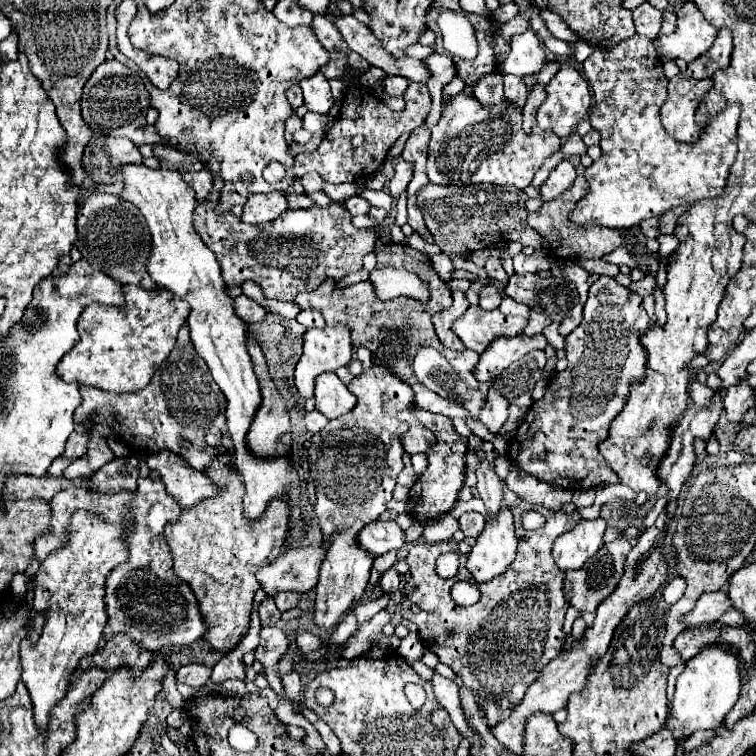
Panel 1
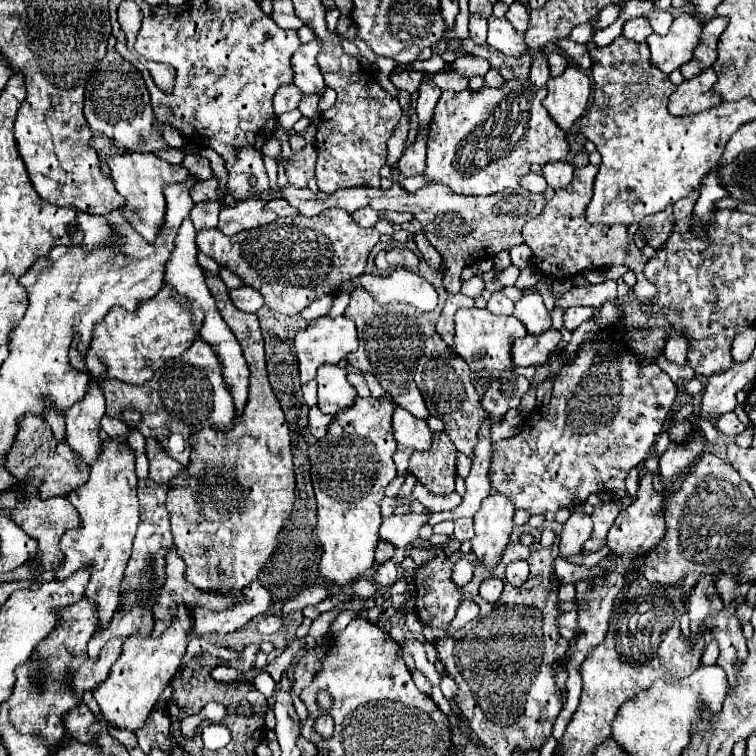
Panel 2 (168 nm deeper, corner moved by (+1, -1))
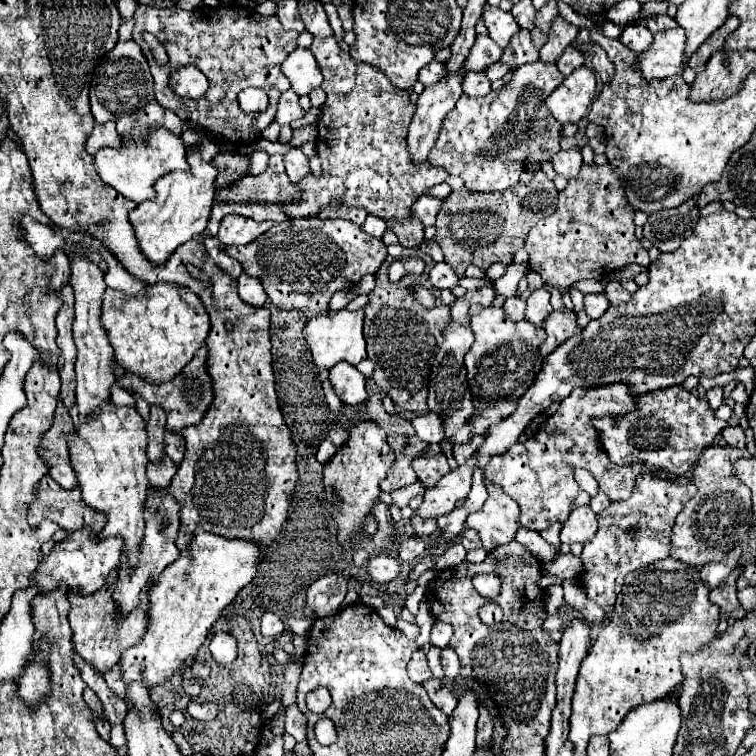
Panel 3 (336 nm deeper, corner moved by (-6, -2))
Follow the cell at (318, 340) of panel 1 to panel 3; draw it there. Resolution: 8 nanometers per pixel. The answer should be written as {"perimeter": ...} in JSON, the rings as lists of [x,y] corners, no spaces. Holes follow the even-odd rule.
{"perimeter":[[[338,310],[334,314],[322,314],[304,326],[304,338],[310,344],[314,362],[318,368],[332,368],[334,364],[346,360],[352,362],[354,366],[362,360],[366,360],[366,340],[362,336],[362,324],[364,324],[364,310]]]}

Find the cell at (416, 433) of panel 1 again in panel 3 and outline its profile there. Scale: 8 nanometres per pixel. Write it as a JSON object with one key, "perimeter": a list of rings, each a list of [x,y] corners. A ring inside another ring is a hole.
{"perimeter":[[[424,412],[412,420],[412,426],[416,428],[416,434],[428,442],[442,442],[444,440],[444,426],[442,426],[442,416],[434,412]]]}

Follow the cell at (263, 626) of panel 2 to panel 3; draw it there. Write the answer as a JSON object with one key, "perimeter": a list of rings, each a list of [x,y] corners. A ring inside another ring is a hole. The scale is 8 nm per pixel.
{"perimeter":[[[264,614],[262,616],[262,636],[278,638],[282,632],[284,632],[284,622],[276,614]]]}

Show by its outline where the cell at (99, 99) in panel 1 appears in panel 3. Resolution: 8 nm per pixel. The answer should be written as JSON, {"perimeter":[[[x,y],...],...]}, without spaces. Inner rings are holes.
{"perimeter":[[[118,40],[116,46],[106,54],[106,58],[96,66],[90,86],[90,108],[98,124],[114,118],[118,132],[126,136],[136,132],[136,126],[144,128],[144,132],[148,130],[148,126],[164,126],[176,136],[182,132],[182,120],[156,102],[148,60],[134,40]]]}

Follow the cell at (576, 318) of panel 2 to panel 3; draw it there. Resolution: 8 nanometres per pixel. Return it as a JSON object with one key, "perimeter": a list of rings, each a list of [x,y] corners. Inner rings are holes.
{"perimeter":[[[586,294],[584,296],[584,308],[586,308],[588,316],[594,320],[600,318],[608,310],[608,306],[610,306],[610,302],[604,294]]]}

